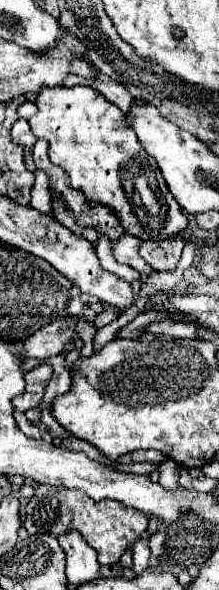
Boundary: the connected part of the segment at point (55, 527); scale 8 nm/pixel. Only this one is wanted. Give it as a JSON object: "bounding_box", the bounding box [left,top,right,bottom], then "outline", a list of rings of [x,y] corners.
{"bounding_box":[24,486,148,566],"outline":[[[36,486],[34,496],[26,504],[24,528],[28,530],[28,534],[50,534],[54,538],[76,530],[78,534],[82,534],[86,544],[90,544],[98,552],[100,566],[108,566],[118,564],[126,548],[148,530],[148,524],[142,512],[134,512],[134,508],[118,504],[118,500],[94,502],[90,500],[90,496],[84,496],[84,492]]]}

